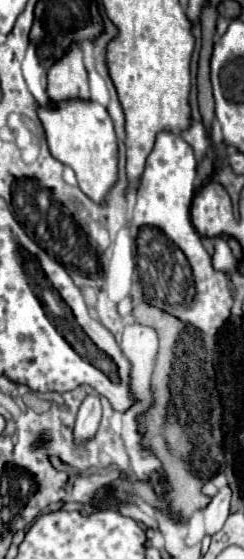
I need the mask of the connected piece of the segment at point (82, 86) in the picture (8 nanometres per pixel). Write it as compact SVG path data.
M71 44L47 72L49 76L49 86L47 94L49 100L61 102L61 100L71 100L71 98L89 98L89 80L87 80L87 70L83 64L83 54L77 44Z

